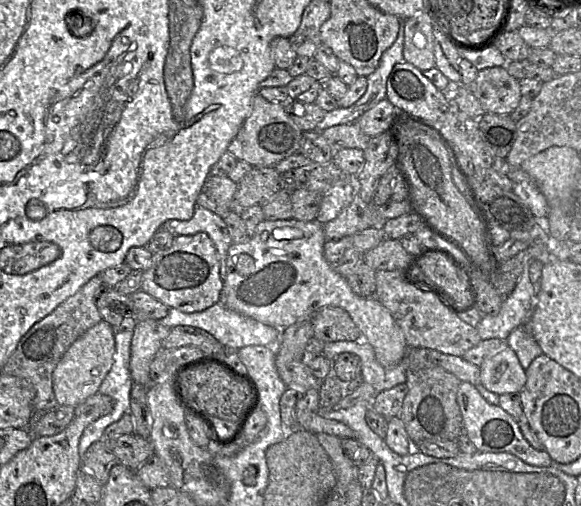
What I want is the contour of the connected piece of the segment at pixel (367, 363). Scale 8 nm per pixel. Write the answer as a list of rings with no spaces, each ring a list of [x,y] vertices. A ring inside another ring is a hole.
[[[364,340],[325,343],[319,355],[334,360],[341,353],[352,353],[360,358],[364,383],[372,385],[377,392],[391,389],[406,381],[404,362],[393,368],[383,367],[377,361],[373,347]]]

